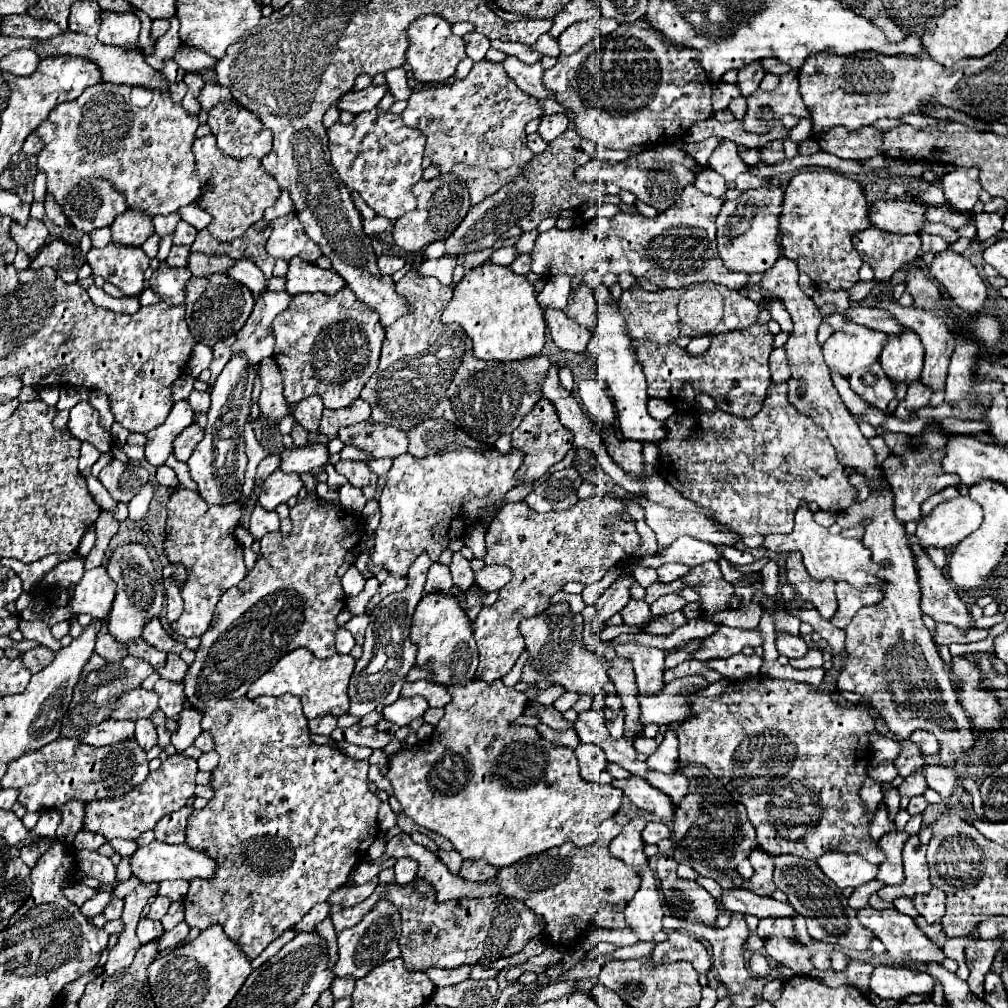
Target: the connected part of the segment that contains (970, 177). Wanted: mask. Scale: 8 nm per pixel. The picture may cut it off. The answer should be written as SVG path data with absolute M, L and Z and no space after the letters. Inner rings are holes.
M956 168L950 174L942 176L942 190L946 202L958 212L970 212L978 202L982 190L978 182L978 168Z

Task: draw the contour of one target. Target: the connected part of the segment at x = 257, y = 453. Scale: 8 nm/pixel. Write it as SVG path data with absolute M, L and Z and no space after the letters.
M251 417L248 418L248 424L246 424L246 454L248 454L248 468L246 468L246 482L244 482L244 498L250 500L254 498L252 496L252 488L254 488L254 476L256 476L256 468L260 464L260 460L266 456L264 448L258 444L254 432L252 432Z

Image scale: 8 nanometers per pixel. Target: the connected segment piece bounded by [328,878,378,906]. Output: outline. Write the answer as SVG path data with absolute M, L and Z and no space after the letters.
M378 878L370 880L368 884L354 886L354 888L344 888L344 886L342 886L340 890L336 890L336 892L328 898L328 902L330 902L330 904L340 904L340 906L356 906L358 902L366 900L366 898L374 892L374 888L378 886L376 882L378 882Z

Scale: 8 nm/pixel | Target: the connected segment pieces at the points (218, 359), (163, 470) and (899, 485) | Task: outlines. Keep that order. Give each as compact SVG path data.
M233 334L227 338L220 340L213 346L214 358L209 366L211 377L208 381L208 385L210 387L213 386L216 378L221 373L228 360L230 360L232 355L231 345L235 342L236 336L237 334Z
M165 464L156 469L156 480L164 488L176 488L179 485L179 480L174 470Z
M910 444L908 452L904 452L904 456L890 454L882 462L882 470L886 470L886 480L894 492L894 514L902 524L906 524L910 520L920 520L920 506L932 494L936 494L948 486L960 484L960 476L952 476L942 470L942 458L944 458L944 448L924 450L920 446Z

